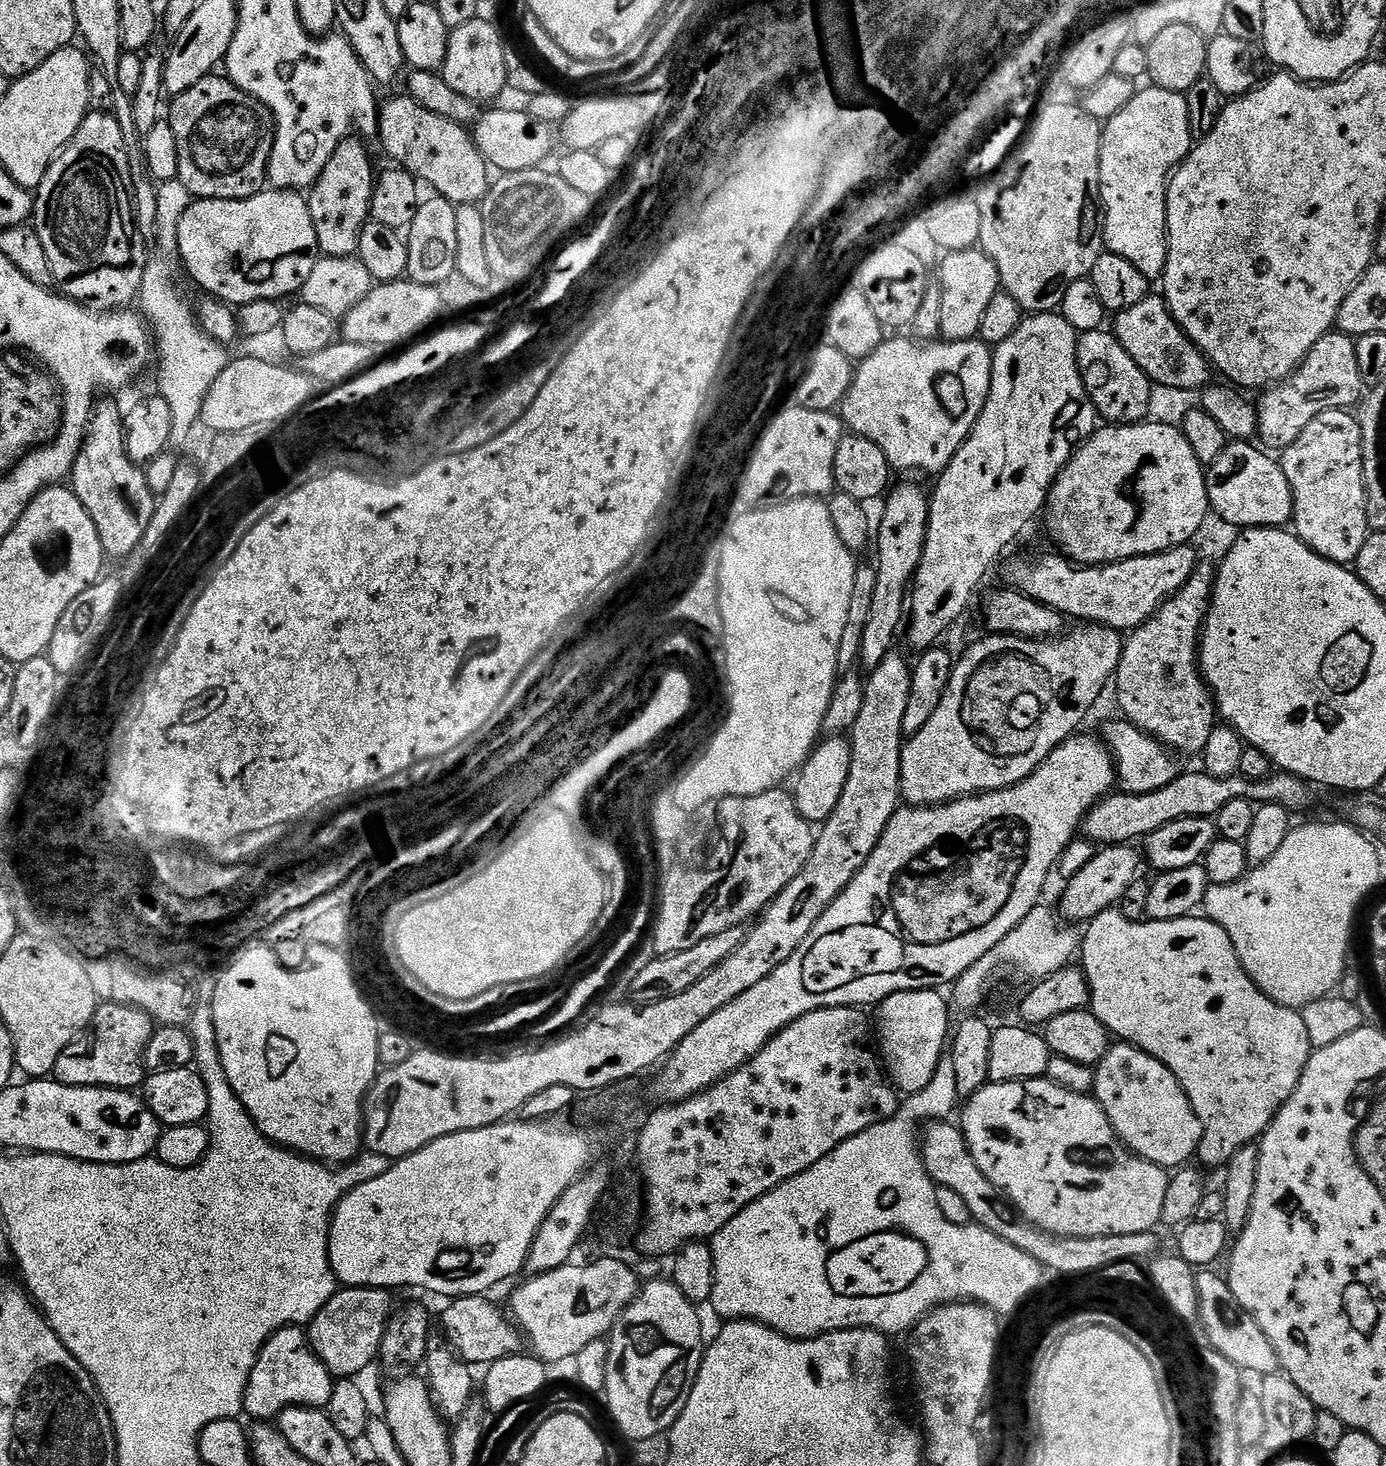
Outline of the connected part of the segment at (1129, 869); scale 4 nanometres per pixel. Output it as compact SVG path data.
M1113 844L1104 846L1097 851L1094 858L1090 858L1090 862L1086 862L1086 866L1082 866L1082 870L1078 870L1078 874L1067 877L1064 888L1064 897L1060 900L1060 908L1058 912L1065 921L1068 922L1087 922L1093 920L1098 914L1115 909L1116 904L1132 887L1136 884L1136 879L1140 876L1140 864L1142 865L1142 852L1139 847L1132 844Z

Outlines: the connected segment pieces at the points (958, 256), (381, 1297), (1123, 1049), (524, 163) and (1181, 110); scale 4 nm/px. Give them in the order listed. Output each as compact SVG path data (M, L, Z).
M979 247L949 252L943 258L945 260L940 264L940 275L938 275L938 281L942 290L940 336L944 340L975 340L980 334L982 317L986 314L992 299L996 297L996 293L1001 291L998 266L994 264L986 253L980 251Z
M341 1287L330 1298L330 1302L326 1302L326 1306L322 1306L322 1310L318 1310L312 1323L307 1325L308 1344L314 1350L316 1357L328 1367L328 1371L332 1373L333 1377L356 1378L359 1377L359 1372L364 1372L372 1363L374 1365L377 1363L388 1319L392 1317L394 1311L392 1296L391 1291L382 1288Z
M1116 1042L1094 1071L1096 1100L1121 1142L1134 1155L1154 1162L1159 1168L1175 1170L1185 1167L1191 1161L1188 1159L1199 1153L1204 1137L1202 1122L1194 1114L1194 1106L1190 1106L1190 1098L1186 1098L1186 1090L1182 1090L1178 1078L1158 1058L1132 1044Z
M492 108L481 111L474 125L474 139L484 160L497 173L517 172L527 168L541 167L552 148L553 125L532 118L527 110L516 108Z
M1155 86L1141 87L1136 93L1136 97L1130 102L1130 106L1126 106L1126 110L1121 110L1118 114L1114 114L1114 118L1110 118L1103 125L1100 134L1100 203L1102 205L1102 227L1104 229L1104 247L1107 251L1118 254L1122 258L1126 258L1126 262L1134 262L1134 266L1138 266L1138 270L1142 270L1142 274L1148 276L1149 281L1156 282L1164 275L1164 267L1166 266L1166 254L1168 253L1168 215L1166 214L1166 202L1168 201L1168 181L1173 171L1179 168L1180 163L1188 157L1189 152L1194 147L1194 139L1190 128L1190 115L1187 109L1187 98L1185 93L1175 92L1174 90L1162 90Z

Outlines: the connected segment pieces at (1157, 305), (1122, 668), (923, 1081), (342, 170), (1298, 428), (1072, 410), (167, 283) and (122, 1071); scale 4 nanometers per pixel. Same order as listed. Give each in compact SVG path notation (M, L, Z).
M1150 294L1138 306L1115 313L1114 331L1122 350L1138 362L1153 385L1170 386L1179 390L1197 391L1209 383L1210 361L1199 346L1178 326L1163 295Z
M1204 562L1197 563L1194 574L1190 574L1190 578L1186 582L1186 586L1182 586L1182 590L1178 590L1178 594L1174 594L1164 605L1153 614L1141 628L1133 628L1130 635L1124 641L1124 653L1120 659L1120 664L1116 667L1116 675L1114 677L1114 685L1116 684L1116 700L1120 703L1123 719L1127 720L1129 724L1140 729L1141 732L1149 732L1154 739L1165 744L1166 747L1180 752L1196 752L1196 754L1203 753L1206 747L1211 732L1217 728L1218 725L1218 709L1208 683L1204 681L1204 673L1200 671L1200 637L1204 630L1204 622L1208 619L1208 610L1212 606L1212 589L1214 587L1214 568Z
M931 988L899 992L881 1000L875 1009L874 1036L878 1041L878 1052L897 1093L926 1090L930 1078L934 1078L938 1070L938 1062L945 1059L950 1044L949 1001L940 996L943 995Z
M349 138L340 143L330 154L322 174L318 174L311 188L307 189L308 209L314 221L314 234L318 234L321 256L344 258L359 253L360 231L369 223L372 214L372 191L377 177L377 173L372 172L368 148L363 143L367 144L360 138Z
M1339 330L1327 332L1291 376L1287 376L1280 384L1273 384L1272 387L1263 389L1261 396L1264 397L1256 404L1259 443L1268 450L1288 448L1294 442L1298 442L1298 434L1302 434L1302 430L1306 430L1306 426L1310 426L1310 422L1314 422L1318 414L1351 409L1359 405L1365 391L1362 369L1358 366L1356 340Z
M1042 312L1029 315L1021 319L1018 330L1006 338L1006 342L995 345L992 353L992 381L990 382L990 394L986 398L986 406L973 426L972 433L966 438L966 442L954 454L954 458L943 472L939 473L936 489L931 489L928 501L928 529L926 530L926 546L922 550L922 562L918 566L914 577L914 587L910 592L910 619L906 624L906 636L908 632L908 644L916 654L927 652L929 648L939 645L940 640L960 619L972 600L972 595L980 588L980 583L988 576L988 571L996 564L996 559L1023 534L1028 528L1028 523L1035 518L1039 512L1045 511L1048 494L1052 491L1058 474L1072 460L1072 455L1080 445L1085 444L1098 427L1098 413L1094 402L1088 397L1086 386L1082 382L1082 374L1076 357L1076 338L1078 333L1066 318L1056 312Z
M179 178L165 180L156 188L157 216L154 225L156 231L156 248L160 253L149 259L138 297L139 311L143 319L150 325L154 337L154 356L160 359L160 388L158 395L166 398L170 405L170 414L174 418L173 433L188 432L197 427L202 410L202 402L206 402L206 394L210 394L210 386L214 386L214 378L226 370L230 352L207 332L200 324L197 309L192 308L190 301L184 297L180 289L180 280L176 277L178 246L178 222L182 222L182 214L194 202L194 197L186 186L182 186Z
M104 1002L97 1005L96 1012L92 1015L90 1033L93 1038L82 1036L77 1038L70 1046L58 1056L55 1063L53 1079L62 1085L84 1087L106 1087L121 1088L124 1091L134 1090L141 1087L146 1079L144 1067L144 1048L155 1032L155 1025L152 1017L134 1007L126 1007L124 1004Z

